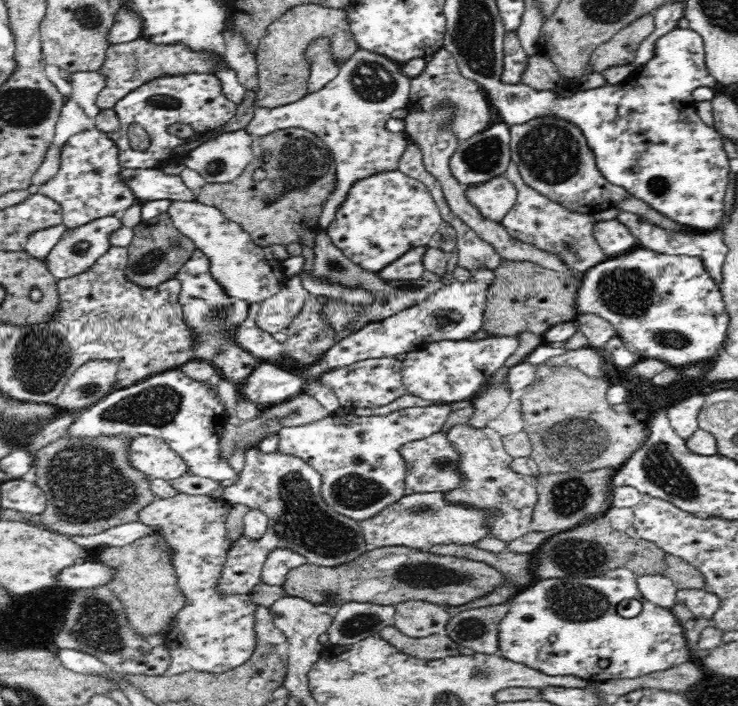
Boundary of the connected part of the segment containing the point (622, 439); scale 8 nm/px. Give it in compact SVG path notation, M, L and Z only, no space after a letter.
M560 366L546 369L536 381L529 384L518 395L521 402L523 430L528 433L532 443L530 456L537 462L539 472L558 474L568 471L586 472L591 469L620 467L638 448L642 448L648 438L648 430L630 412L617 412L606 399L610 382L604 376L592 378L578 368Z

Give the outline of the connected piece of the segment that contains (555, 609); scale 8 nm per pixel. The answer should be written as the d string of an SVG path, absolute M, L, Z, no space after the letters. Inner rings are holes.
M626 567L612 569L594 577L566 579L538 579L520 590L509 604L506 616L499 622L499 649L504 658L525 664L548 676L576 676L585 683L606 682L614 679L632 679L638 676L668 670L690 662L694 654L687 644L680 621L667 608L646 600L636 583L636 573ZM636 598L642 603L641 612L625 618L616 611L622 600Z

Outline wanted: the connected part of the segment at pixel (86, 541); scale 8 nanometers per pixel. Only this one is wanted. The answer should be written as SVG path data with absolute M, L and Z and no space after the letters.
M130 522L128 524L120 524L109 528L100 534L92 534L92 536L67 536L76 541L76 544L87 547L89 550L97 551L103 547L119 547L132 544L138 538L152 535L159 532L159 528L152 524L140 522Z

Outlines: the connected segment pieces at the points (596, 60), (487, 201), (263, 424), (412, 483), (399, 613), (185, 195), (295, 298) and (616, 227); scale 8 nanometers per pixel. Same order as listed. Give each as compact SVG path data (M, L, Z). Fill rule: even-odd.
M653 13L644 14L640 16L639 20L632 22L626 29L620 30L618 34L614 34L610 40L604 45L600 45L589 57L589 65L592 66L593 72L602 72L606 68L612 68L612 66L622 66L622 64L628 64L633 62L636 51L640 46L640 43L649 35L655 28Z
M500 175L477 185L468 185L465 195L484 218L502 223L502 218L517 200L517 188L505 175Z
M306 392L298 394L298 396L289 398L278 405L261 409L260 414L256 418L249 421L242 421L238 426L229 423L226 424L222 430L222 434L220 434L220 442L218 442L218 445L220 445L220 455L222 455L222 459L229 460L231 454L236 449L242 449L244 451L250 447L258 446L264 438L271 434L277 434L282 427L308 424L322 420L329 414L331 414L329 410L324 408L312 395Z
M444 431L435 432L422 440L408 442L398 451L406 463L405 486L412 488L415 493L444 493L460 486L460 482L462 482L460 453L456 451Z
M406 600L394 607L393 625L406 636L416 639L445 634L447 622L451 618L441 605L420 600Z
M123 168L119 177L142 202L164 199L196 201L196 191L188 189L180 175L166 174L162 169Z
M296 275L286 281L281 292L260 303L256 325L268 333L285 332L289 324L305 306L309 293L304 289L302 279Z
M618 219L598 221L593 234L603 254L608 258L624 255L638 248L637 239Z

